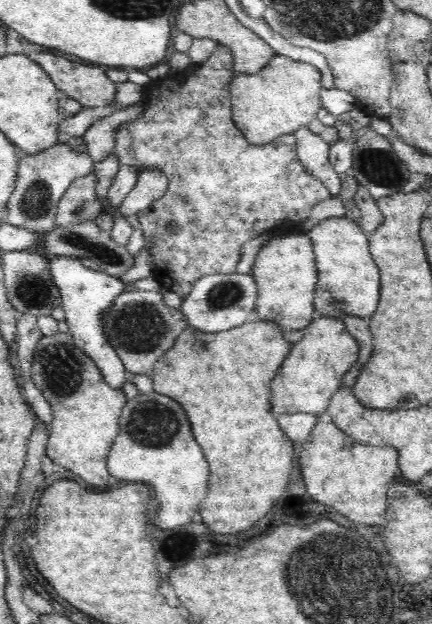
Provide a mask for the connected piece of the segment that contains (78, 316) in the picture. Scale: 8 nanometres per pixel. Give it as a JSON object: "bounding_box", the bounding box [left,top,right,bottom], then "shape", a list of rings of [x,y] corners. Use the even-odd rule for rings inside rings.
{"bounding_box":[49,256,128,388],"shape":[[[51,256],[49,261],[54,283],[61,293],[60,306],[64,308],[69,333],[72,334],[75,346],[95,361],[109,385],[121,388],[127,378],[128,370],[106,335],[104,316],[113,306],[115,299],[124,291],[126,284],[103,271],[89,269],[75,257]]]}

